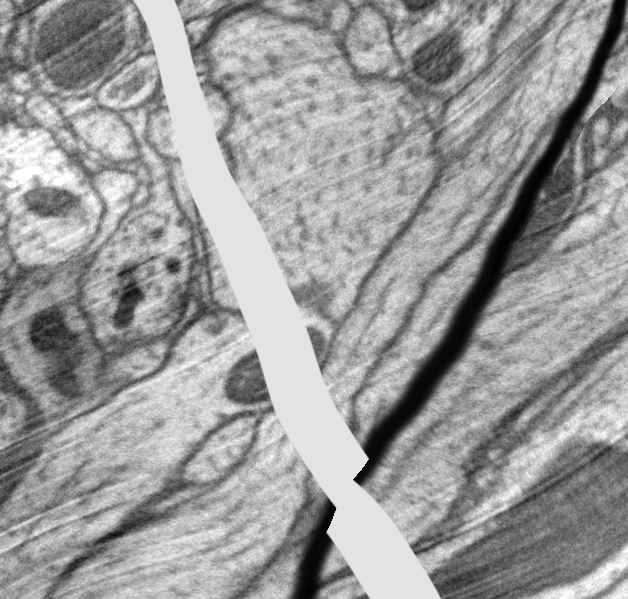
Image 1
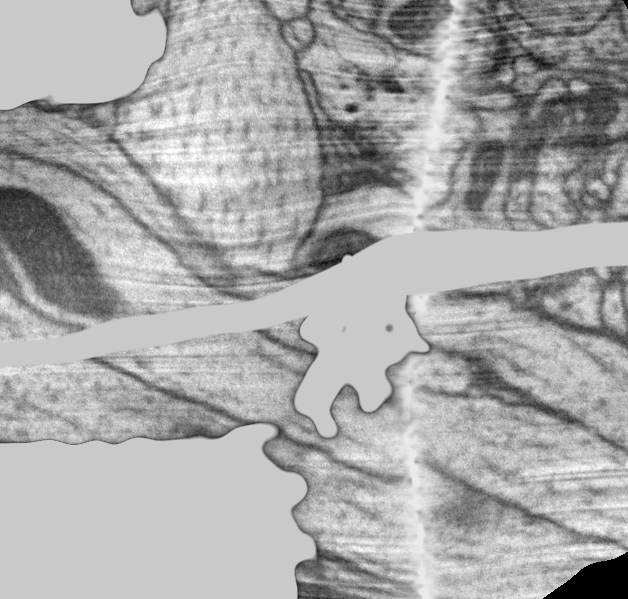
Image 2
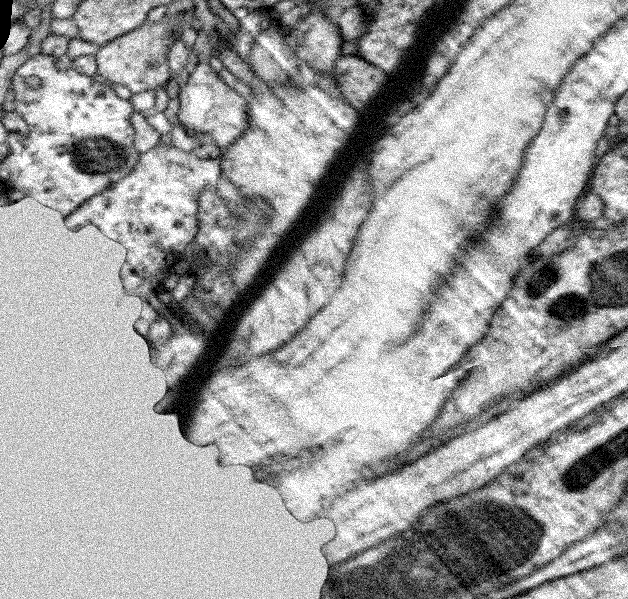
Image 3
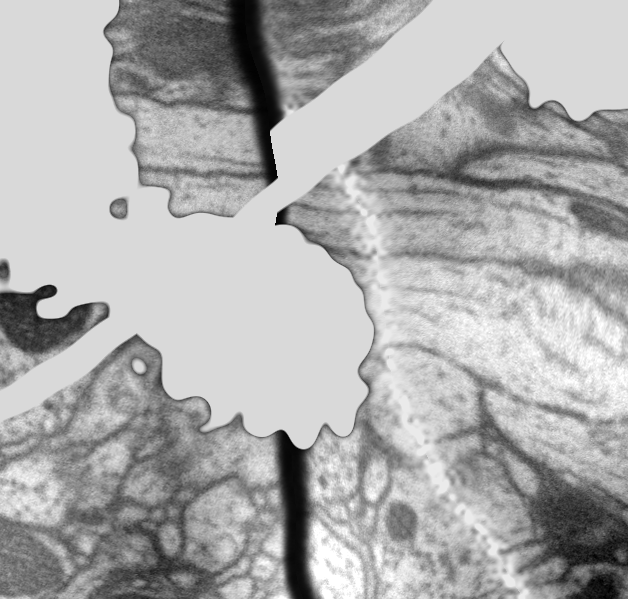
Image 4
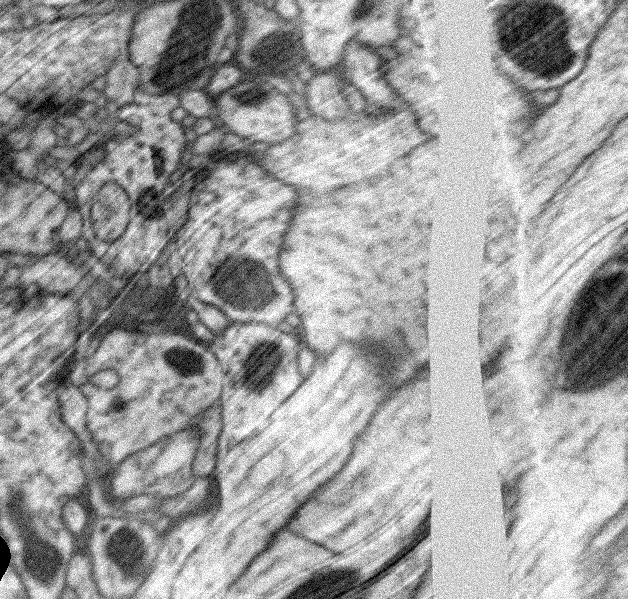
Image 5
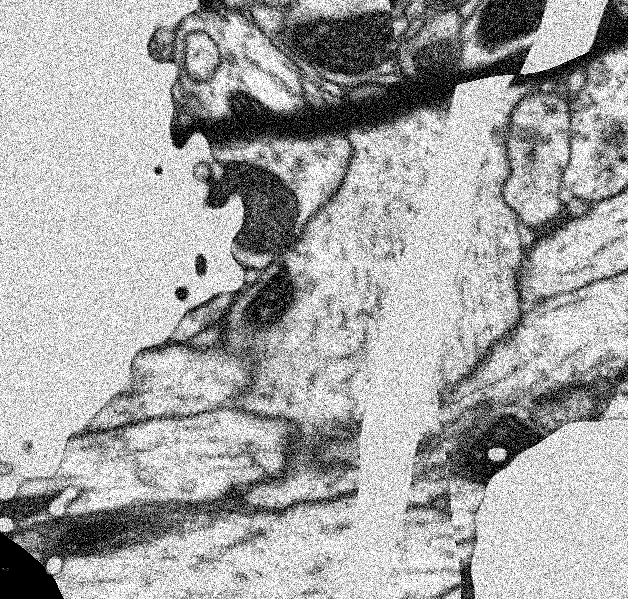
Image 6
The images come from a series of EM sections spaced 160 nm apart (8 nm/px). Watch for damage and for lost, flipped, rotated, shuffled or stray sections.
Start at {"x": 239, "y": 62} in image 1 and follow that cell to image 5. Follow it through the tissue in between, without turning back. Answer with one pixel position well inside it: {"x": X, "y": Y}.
{"x": 393, "y": 240}

